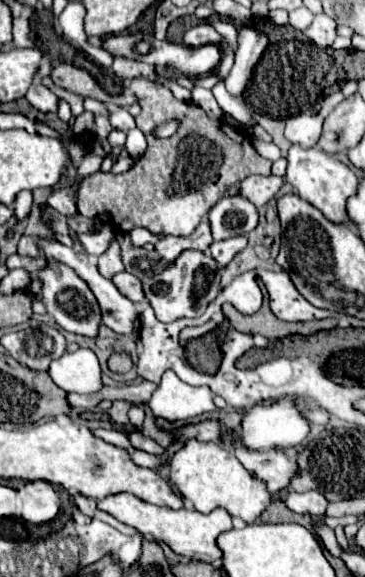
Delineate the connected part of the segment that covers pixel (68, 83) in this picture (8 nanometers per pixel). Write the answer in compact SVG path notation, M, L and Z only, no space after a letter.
M57 63L51 67L49 77L53 79L53 83L65 91L71 91L79 97L91 97L103 103L111 103L111 99L105 99L105 91L97 85L97 81L85 71L85 69L77 69L69 63Z

